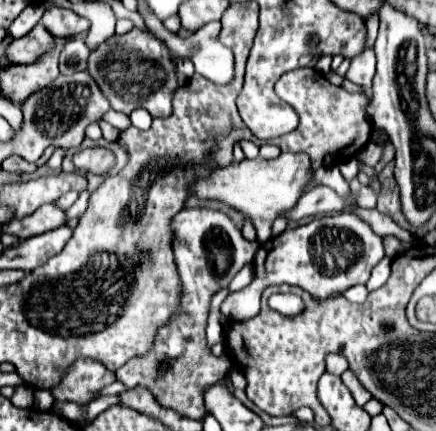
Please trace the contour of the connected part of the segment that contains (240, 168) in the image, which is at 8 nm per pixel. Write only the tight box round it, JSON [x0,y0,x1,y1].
[188,153,312,243]

